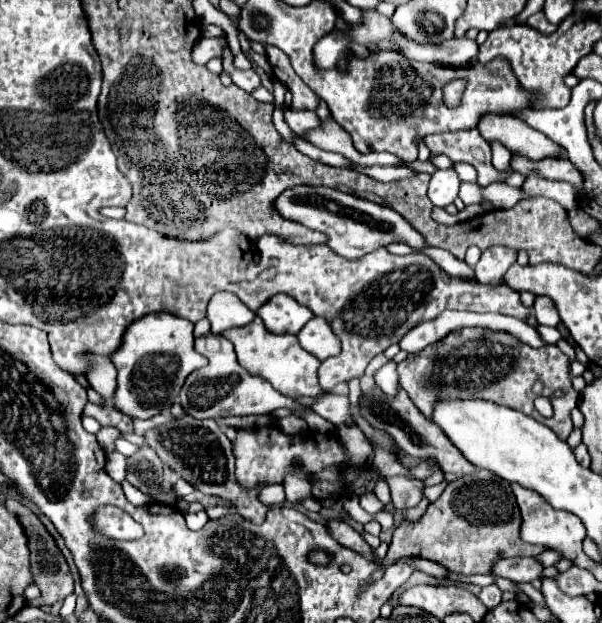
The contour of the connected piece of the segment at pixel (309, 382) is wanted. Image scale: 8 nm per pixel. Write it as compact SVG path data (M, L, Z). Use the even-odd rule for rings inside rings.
M255 317L251 325L243 329L229 329L223 335L235 345L235 353L241 367L245 367L251 375L259 375L267 379L273 385L273 389L279 391L281 395L297 399L297 397L317 397L321 393L321 387L317 381L317 369L321 361L315 355L307 353L299 345L295 335L273 335L265 329L259 317Z

